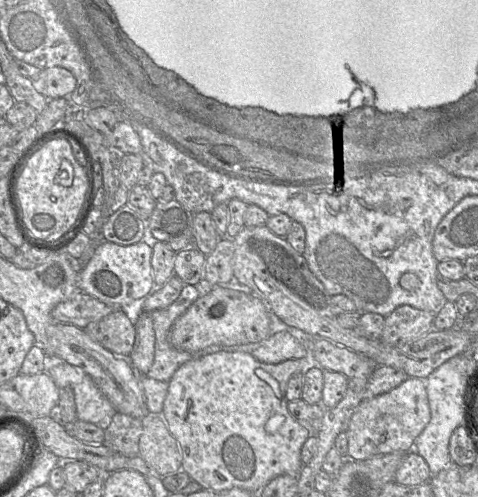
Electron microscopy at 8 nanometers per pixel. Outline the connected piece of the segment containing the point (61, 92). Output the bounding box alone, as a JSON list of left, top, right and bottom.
[32,67,76,100]

